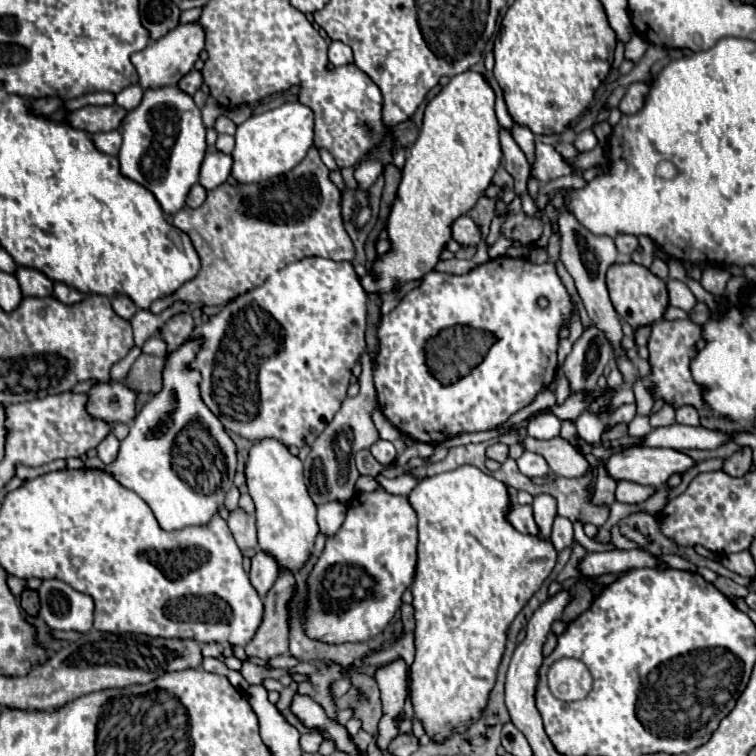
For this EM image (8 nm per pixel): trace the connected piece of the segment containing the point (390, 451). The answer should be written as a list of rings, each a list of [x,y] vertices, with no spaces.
[[[376,441],[372,447],[370,447],[372,455],[376,457],[376,461],[380,461],[382,465],[390,465],[394,459],[396,459],[396,447],[390,443],[390,441]]]

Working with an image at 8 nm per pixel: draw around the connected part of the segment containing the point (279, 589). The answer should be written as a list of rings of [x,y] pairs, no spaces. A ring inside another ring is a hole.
[[[282,571],[264,597],[264,619],[254,639],[246,645],[248,657],[270,659],[288,651],[288,603],[294,597],[294,575]]]

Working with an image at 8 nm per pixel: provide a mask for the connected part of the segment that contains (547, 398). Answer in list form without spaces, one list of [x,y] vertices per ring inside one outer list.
[[[544,389],[541,391],[535,398],[535,400],[519,410],[517,413],[512,415],[507,422],[501,425],[501,428],[508,428],[513,424],[520,423],[521,421],[527,419],[529,415],[534,412],[537,412],[541,409],[552,407],[556,404],[556,394],[555,392],[551,392],[548,389]]]

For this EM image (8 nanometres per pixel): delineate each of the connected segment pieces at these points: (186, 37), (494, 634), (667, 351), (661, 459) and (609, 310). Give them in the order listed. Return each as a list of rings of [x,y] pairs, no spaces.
[[[198,21],[174,27],[174,31],[166,33],[158,41],[152,41],[146,49],[132,55],[132,63],[140,75],[140,87],[154,89],[154,87],[164,87],[168,83],[178,83],[188,71],[194,69],[194,63],[202,49],[204,49],[204,31]]]
[[[462,465],[454,471],[446,471],[434,477],[428,477],[424,481],[420,481],[412,493],[408,495],[412,507],[418,513],[418,563],[416,563],[416,573],[412,579],[412,605],[414,605],[414,619],[416,619],[416,633],[414,633],[414,647],[416,647],[416,655],[414,655],[414,663],[410,665],[410,701],[414,707],[414,717],[422,723],[426,735],[434,741],[434,743],[444,743],[450,735],[454,733],[466,733],[472,723],[476,723],[486,705],[488,705],[488,697],[490,691],[494,689],[496,683],[496,673],[498,673],[498,665],[502,661],[504,655],[504,647],[506,647],[506,633],[508,627],[512,625],[514,617],[522,611],[522,607],[530,601],[530,597],[540,589],[540,585],[544,583],[544,579],[550,575],[550,571],[556,565],[556,549],[552,547],[550,541],[546,539],[538,539],[536,535],[522,535],[518,533],[504,517],[508,513],[508,505],[510,505],[510,497],[506,491],[506,485],[498,479],[494,479],[492,475],[482,473],[478,467],[472,465]]]
[[[662,319],[652,325],[648,349],[650,349],[650,365],[652,365],[650,379],[656,383],[654,397],[662,397],[674,407],[680,407],[680,405],[694,405],[696,409],[706,407],[702,399],[702,387],[698,387],[690,375],[690,359],[696,355],[694,345],[702,337],[700,333],[702,333],[702,327],[692,323],[690,319],[682,319],[682,321]]]
[[[630,447],[612,453],[604,467],[614,481],[632,481],[650,487],[662,487],[672,473],[686,473],[694,461],[674,449]]]
[[[556,191],[556,195],[552,197],[552,205],[560,209],[560,235],[562,235],[562,253],[560,253],[560,259],[564,261],[566,269],[570,271],[570,275],[574,277],[576,281],[576,289],[584,301],[584,307],[592,319],[592,323],[606,335],[606,339],[610,339],[610,345],[612,345],[612,355],[616,359],[616,365],[624,377],[626,383],[634,383],[638,379],[638,369],[636,365],[626,357],[626,351],[622,349],[622,325],[620,325],[620,319],[618,319],[618,313],[614,311],[612,307],[612,301],[608,297],[608,289],[606,289],[606,271],[612,263],[616,263],[618,259],[618,251],[616,251],[616,245],[610,237],[596,237],[592,235],[588,229],[584,229],[576,219],[574,215],[570,215],[568,211],[562,211],[564,209],[564,197],[560,191]]]

